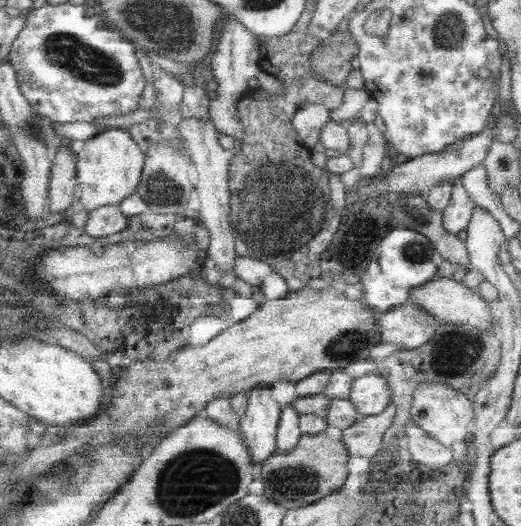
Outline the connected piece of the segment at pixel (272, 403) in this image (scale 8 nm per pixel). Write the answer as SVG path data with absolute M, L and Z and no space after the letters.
M272 386L248 392L249 411L243 417L243 432L255 464L263 464L279 452L279 428L282 406L272 398Z

